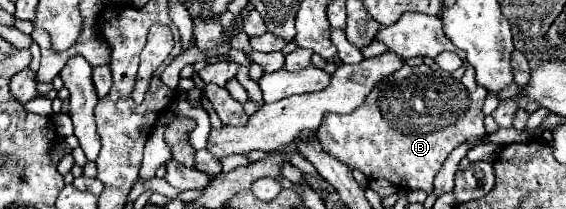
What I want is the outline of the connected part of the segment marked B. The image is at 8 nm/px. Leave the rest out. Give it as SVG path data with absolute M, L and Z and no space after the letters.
M402 65L390 79L382 79L374 91L366 97L366 103L346 115L326 115L322 127L318 127L318 139L326 153L346 163L350 169L360 169L368 179L386 179L402 189L422 189L432 193L434 177L440 171L446 157L464 141L480 145L484 131L484 113L482 105L486 99L486 89L478 87L474 79L474 67L466 65L466 71L460 79L446 83L438 77L428 65L408 67Z

